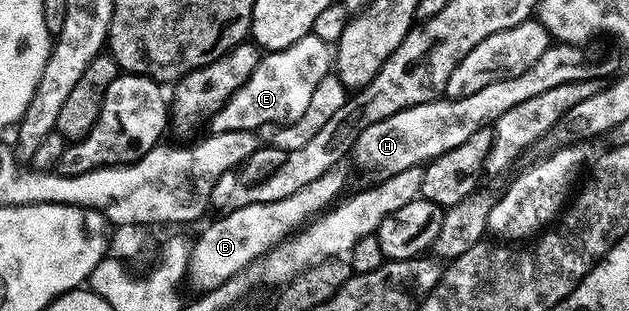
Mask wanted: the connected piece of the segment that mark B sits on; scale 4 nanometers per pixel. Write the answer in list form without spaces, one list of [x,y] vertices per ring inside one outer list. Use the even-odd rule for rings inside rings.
[[[339,169],[325,172],[319,179],[307,183],[306,187],[295,191],[286,199],[275,200],[271,203],[248,204],[246,207],[224,212],[221,218],[211,222],[196,241],[194,239],[192,242],[186,268],[186,284],[189,283],[195,290],[193,292],[198,294],[214,290],[215,287],[222,286],[239,270],[245,269],[251,262],[275,248],[281,241],[286,240],[338,200],[343,187],[341,172],[342,170]]]

